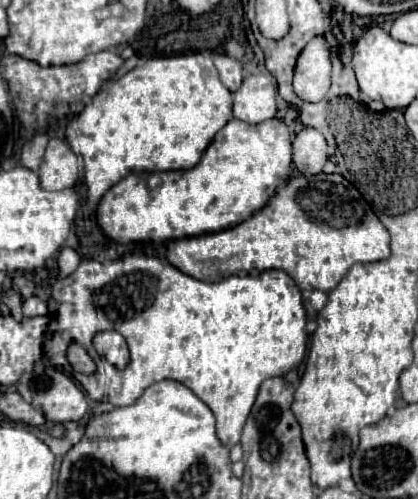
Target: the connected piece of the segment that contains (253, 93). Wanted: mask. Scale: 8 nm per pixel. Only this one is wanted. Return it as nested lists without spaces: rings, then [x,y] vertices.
[[[250,74],[234,92],[234,118],[260,124],[276,114],[276,86],[272,76]]]

